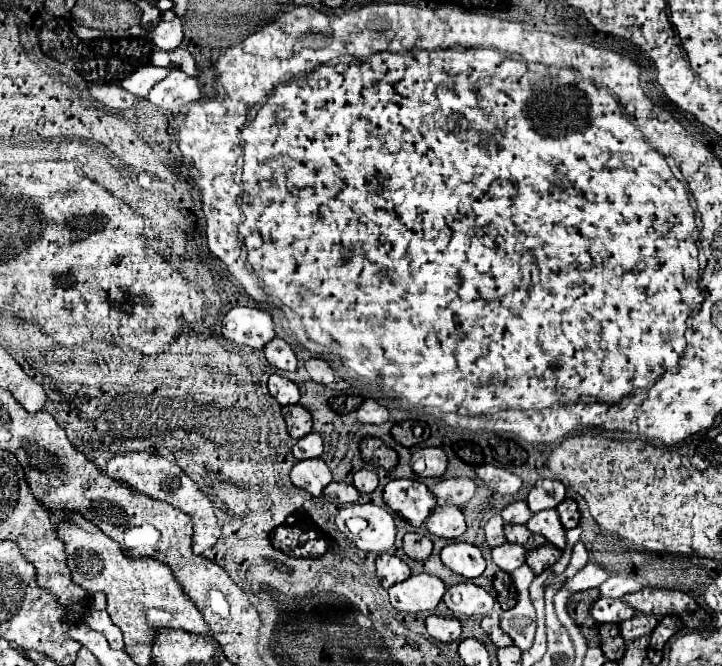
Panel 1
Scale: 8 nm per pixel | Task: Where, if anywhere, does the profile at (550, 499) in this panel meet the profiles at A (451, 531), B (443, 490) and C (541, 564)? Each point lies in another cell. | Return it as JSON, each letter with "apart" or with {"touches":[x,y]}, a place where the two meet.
{"A":"apart","B":"apart","C":"apart"}

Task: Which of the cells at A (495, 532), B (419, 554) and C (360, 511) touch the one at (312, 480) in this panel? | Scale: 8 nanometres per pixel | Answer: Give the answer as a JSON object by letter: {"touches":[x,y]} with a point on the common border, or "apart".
{"A":"apart","B":"apart","C":"apart"}

